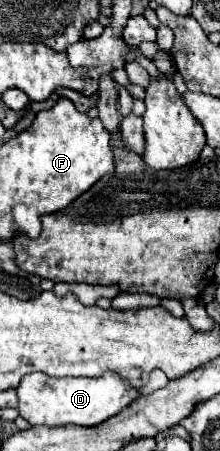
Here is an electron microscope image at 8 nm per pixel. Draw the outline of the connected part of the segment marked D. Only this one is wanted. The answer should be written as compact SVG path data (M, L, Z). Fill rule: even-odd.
M29 373L21 379L17 387L19 395L19 413L31 425L99 425L99 421L107 421L121 409L125 409L135 397L139 397L139 389L127 385L127 381L115 373L103 373L101 377L43 377L43 373Z

